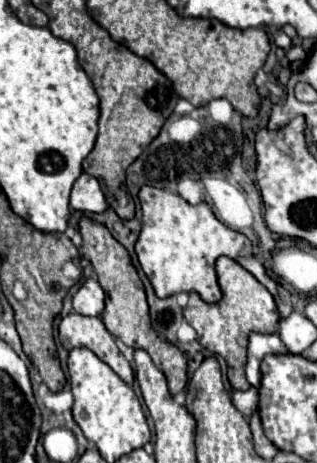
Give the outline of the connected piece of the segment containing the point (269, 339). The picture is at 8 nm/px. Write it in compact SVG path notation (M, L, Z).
M252 332L248 344L248 364L246 364L246 378L252 386L260 386L260 360L266 354L286 354L288 348L280 340L280 336L274 334L260 334Z

